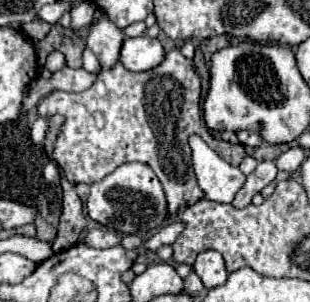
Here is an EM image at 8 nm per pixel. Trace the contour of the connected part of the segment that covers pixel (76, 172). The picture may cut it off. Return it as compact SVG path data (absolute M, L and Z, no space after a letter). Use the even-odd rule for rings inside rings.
M171 49L151 71L133 73L117 61L111 69L101 71L89 89L81 93L53 91L39 103L37 109L39 115L59 113L65 117L53 159L71 183L93 185L123 163L147 163L163 185L167 215L173 217L181 207L203 199L203 191L197 187L191 171L189 135L201 135L201 139L231 165L239 165L245 157L243 145L231 145L213 137L205 123L201 123L199 99L201 79L195 73L193 61L185 59L179 49Z

